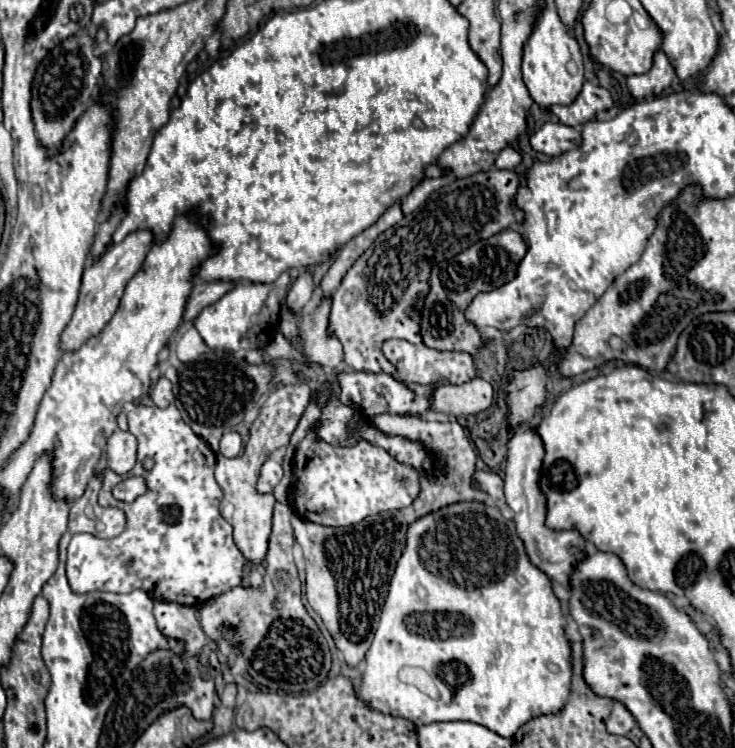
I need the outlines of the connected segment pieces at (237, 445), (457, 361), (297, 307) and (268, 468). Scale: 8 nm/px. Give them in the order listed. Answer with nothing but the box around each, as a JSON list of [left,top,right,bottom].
[[220,432,244,458],[382,340,476,384],[286,272,314,312],[256,458,282,494]]

